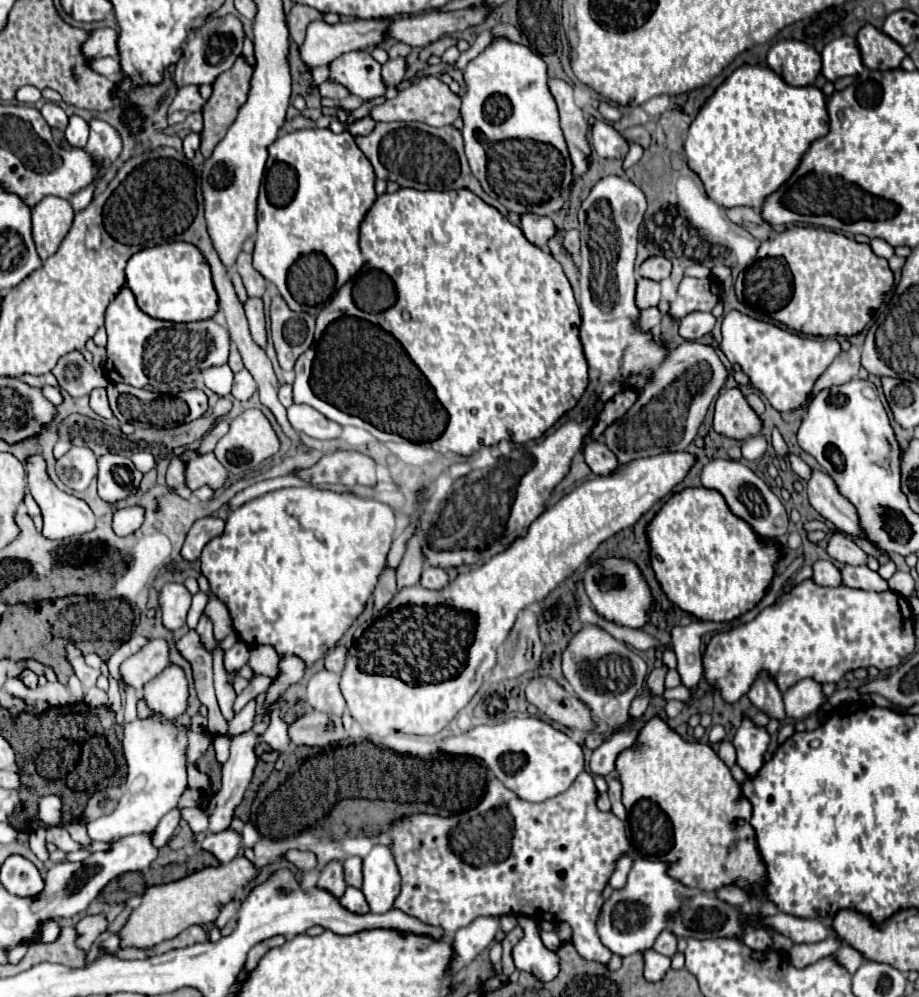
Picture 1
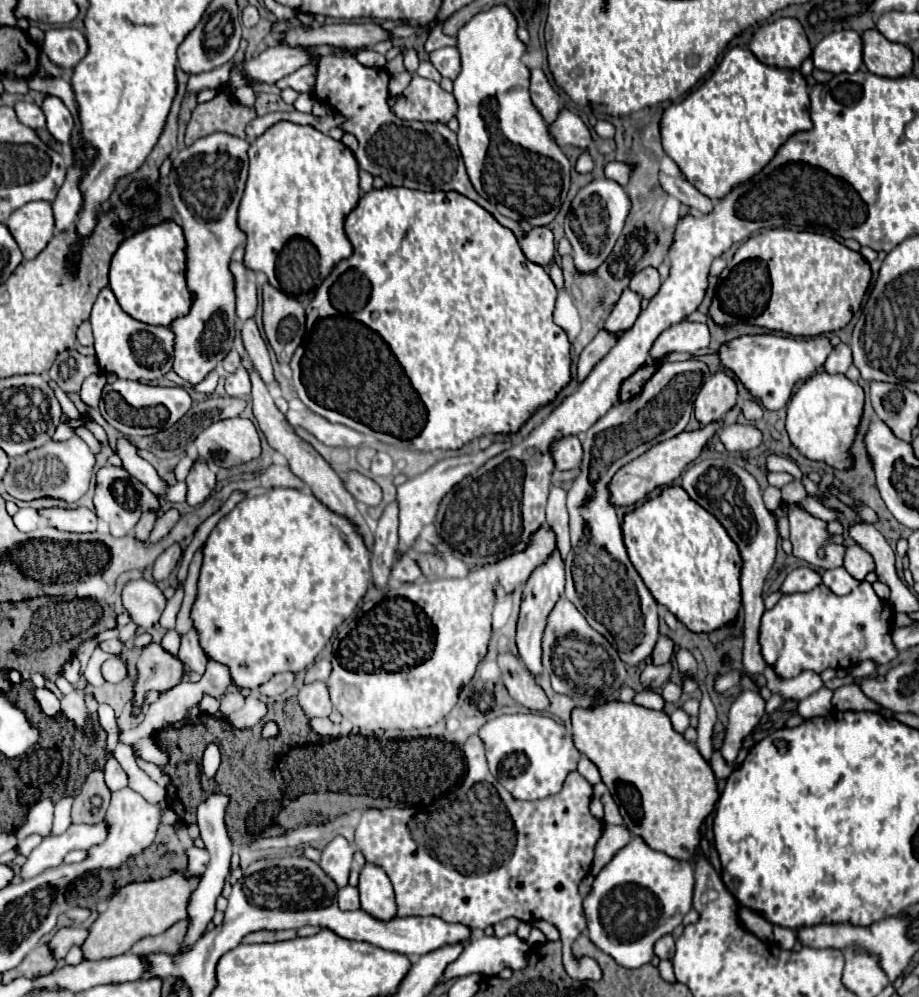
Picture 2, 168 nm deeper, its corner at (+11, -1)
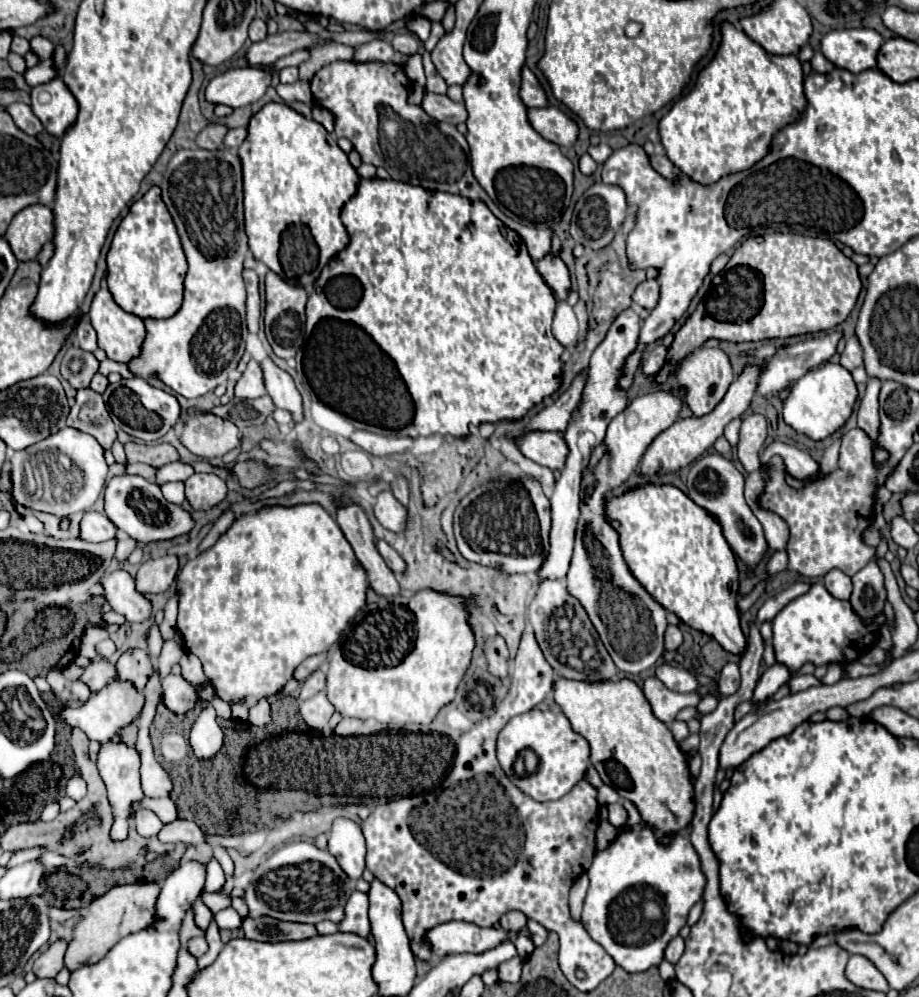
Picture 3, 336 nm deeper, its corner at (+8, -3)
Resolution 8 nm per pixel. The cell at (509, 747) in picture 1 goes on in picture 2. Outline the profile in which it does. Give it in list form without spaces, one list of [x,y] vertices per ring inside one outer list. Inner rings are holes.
[[[538,713],[500,715],[484,723],[478,735],[486,749],[490,773],[498,777],[500,785],[510,791],[514,799],[522,801],[556,795],[562,789],[566,775],[576,769],[580,759],[580,751],[574,747],[572,735],[566,733],[564,725],[558,725],[554,719]]]

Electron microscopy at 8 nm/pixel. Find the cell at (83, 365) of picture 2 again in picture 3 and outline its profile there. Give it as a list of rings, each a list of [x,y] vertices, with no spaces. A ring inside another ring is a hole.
[[[71,347],[61,363],[61,375],[75,387],[83,389],[89,387],[93,375],[99,369],[99,361],[95,359],[93,353],[87,353],[79,347]]]

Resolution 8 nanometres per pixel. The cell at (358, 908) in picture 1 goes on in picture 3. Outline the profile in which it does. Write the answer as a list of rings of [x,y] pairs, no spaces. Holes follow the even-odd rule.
[[[353,891],[349,901],[347,901],[347,905],[345,905],[345,917],[339,923],[339,931],[355,933],[355,935],[361,935],[361,937],[369,937],[371,925],[369,925],[367,909],[369,909],[367,895],[361,893],[361,891]]]

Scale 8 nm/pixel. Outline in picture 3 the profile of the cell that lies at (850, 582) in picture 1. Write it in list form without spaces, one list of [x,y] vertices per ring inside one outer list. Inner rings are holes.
[[[831,569],[825,577],[823,577],[823,585],[825,589],[837,597],[837,599],[849,599],[851,597],[851,577],[847,577],[843,571],[839,569]]]

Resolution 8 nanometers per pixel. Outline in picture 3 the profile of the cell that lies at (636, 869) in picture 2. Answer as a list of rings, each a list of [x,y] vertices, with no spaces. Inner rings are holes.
[[[649,825],[623,833],[615,837],[609,847],[597,851],[591,869],[587,869],[587,875],[591,883],[585,895],[581,923],[591,939],[597,941],[627,973],[647,971],[663,961],[663,951],[667,943],[677,937],[681,927],[687,923],[687,913],[703,897],[707,881],[701,871],[699,855],[687,835],[671,833],[671,841],[661,843],[657,841],[657,835]]]

